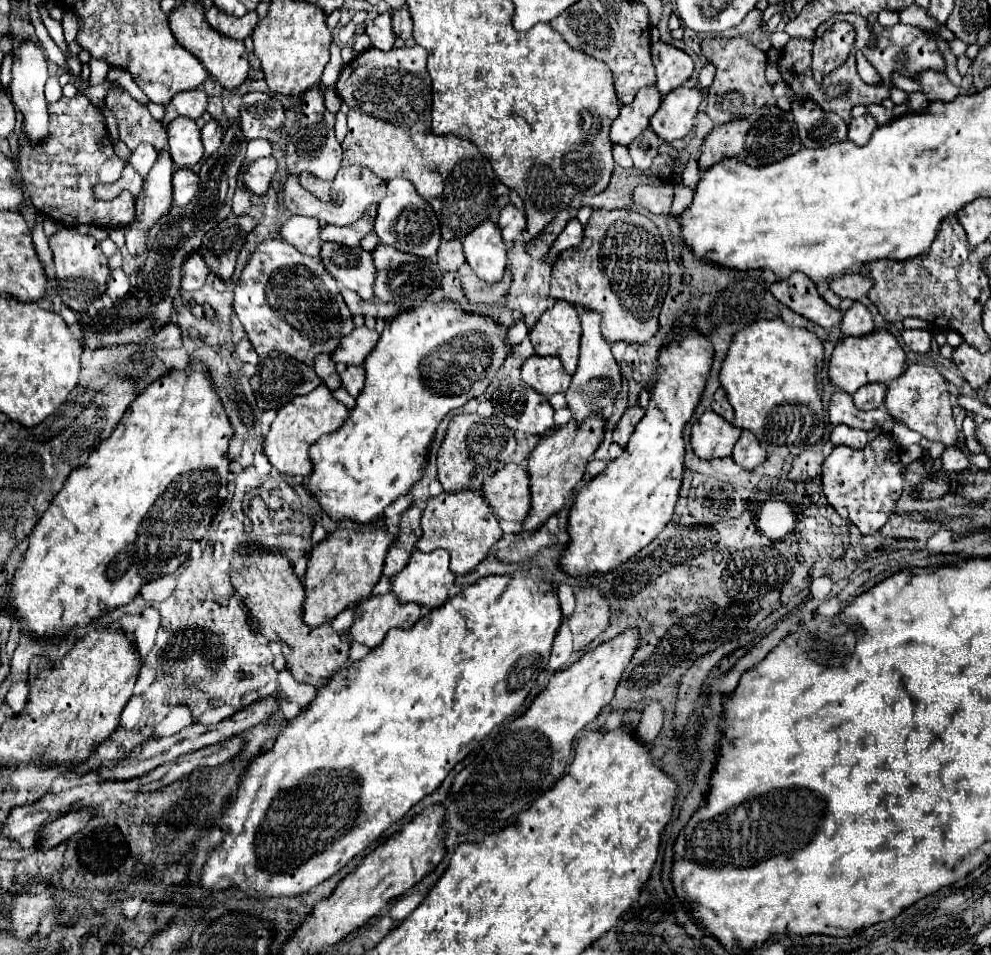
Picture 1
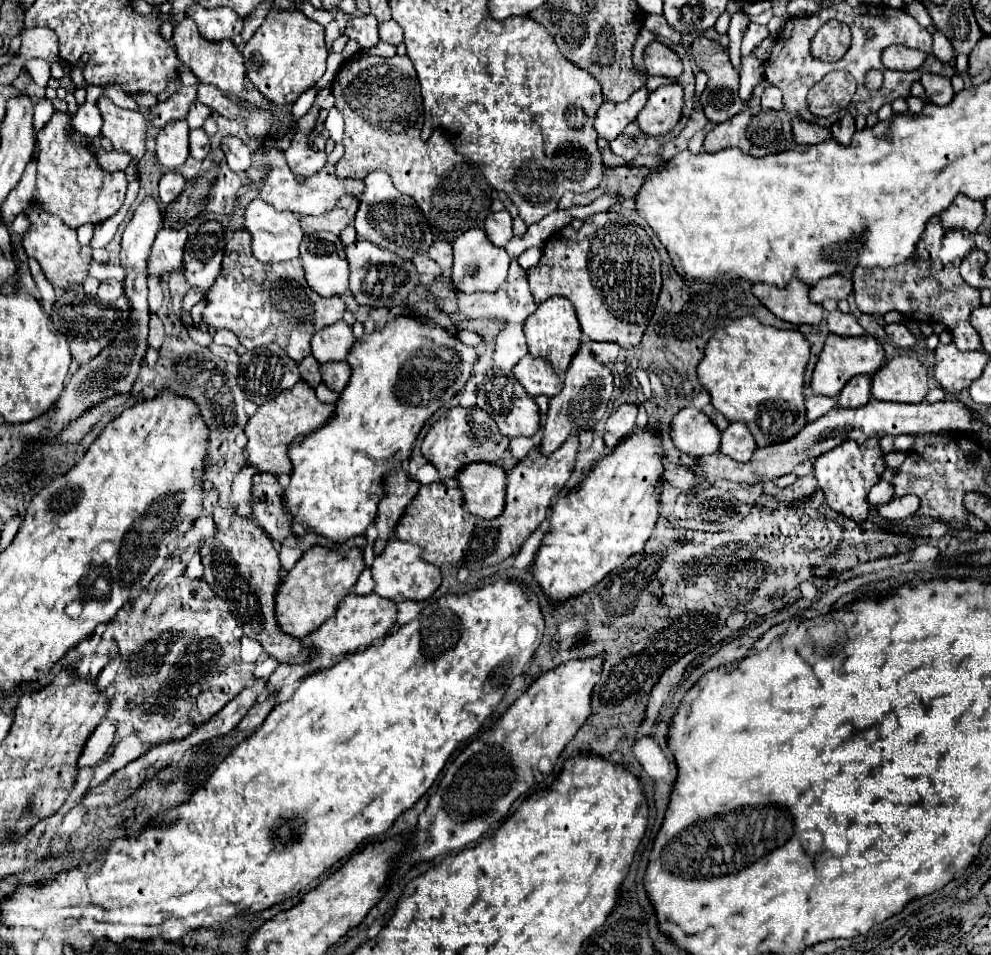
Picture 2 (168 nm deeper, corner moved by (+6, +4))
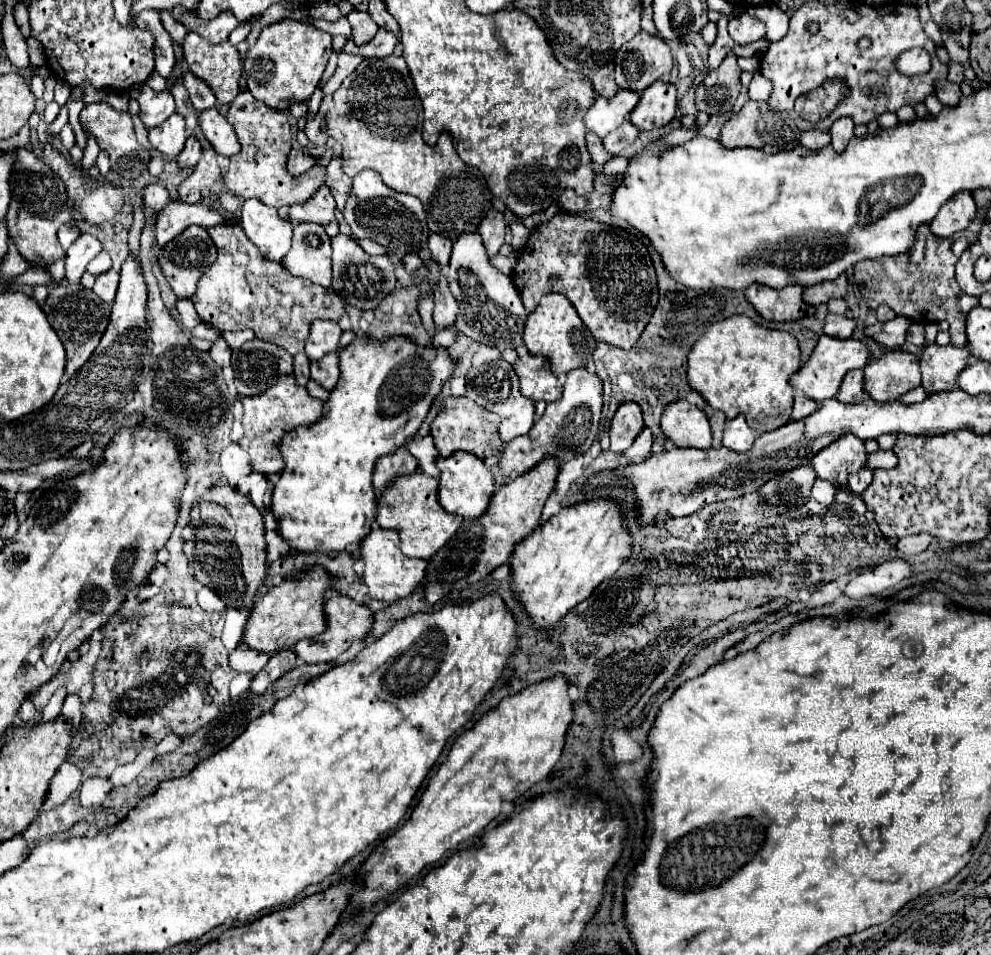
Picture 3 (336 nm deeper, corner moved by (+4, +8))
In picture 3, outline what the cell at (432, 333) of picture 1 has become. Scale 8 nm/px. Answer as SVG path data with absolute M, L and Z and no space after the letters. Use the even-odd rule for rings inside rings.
M364 335L340 351L342 375L324 403L320 421L292 429L280 441L280 453L286 467L272 495L272 513L278 519L280 533L294 551L342 551L350 543L362 541L370 533L370 525L378 515L376 499L372 499L372 471L382 455L390 455L396 447L408 445L444 383L452 377L456 361L446 349L414 347L410 339L390 339L390 343L370 343Z

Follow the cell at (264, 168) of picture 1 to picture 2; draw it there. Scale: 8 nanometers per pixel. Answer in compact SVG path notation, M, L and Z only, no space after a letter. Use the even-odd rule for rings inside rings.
M226 137L222 141L220 149L224 151L226 163L228 163L228 167L232 171L242 173L242 171L250 169L250 165L252 165L252 153L250 153L250 149L238 137Z

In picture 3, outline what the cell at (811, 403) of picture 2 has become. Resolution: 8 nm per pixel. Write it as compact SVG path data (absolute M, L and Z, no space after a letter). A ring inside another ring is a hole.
M796 393L796 395L794 395L794 407L792 407L790 419L792 419L792 421L804 419L804 417L808 417L810 413L814 413L816 409L818 409L818 403L814 403L812 399L804 399L802 393Z

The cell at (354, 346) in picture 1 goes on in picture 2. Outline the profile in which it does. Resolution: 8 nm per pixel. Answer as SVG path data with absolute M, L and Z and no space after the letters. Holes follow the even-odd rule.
M338 321L312 335L312 357L318 363L344 361L354 341L356 339L352 335L352 327L344 321Z

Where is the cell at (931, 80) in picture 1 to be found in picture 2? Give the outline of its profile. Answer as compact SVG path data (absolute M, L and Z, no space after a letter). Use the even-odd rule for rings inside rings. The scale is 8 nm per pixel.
M924 73L920 83L926 89L926 95L932 103L936 105L948 105L954 97L954 89L950 85L950 79L940 77L940 75L932 75L932 73Z

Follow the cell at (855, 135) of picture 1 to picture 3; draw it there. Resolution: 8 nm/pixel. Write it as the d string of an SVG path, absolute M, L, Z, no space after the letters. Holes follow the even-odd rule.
M846 117L836 119L834 125L832 125L832 129L830 129L830 135L832 135L832 147L834 147L834 151L840 153L842 149L846 149L848 141L854 135L854 121L846 119Z

